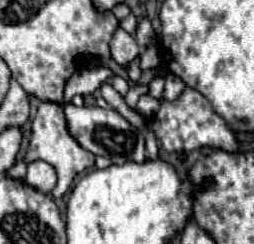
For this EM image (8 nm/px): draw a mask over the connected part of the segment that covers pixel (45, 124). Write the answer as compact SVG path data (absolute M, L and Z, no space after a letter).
M50 101L40 103L36 119L32 121L32 137L30 137L28 151L24 155L24 163L32 163L32 161L38 161L38 159L50 163L58 171L58 185L52 191L54 197L64 197L70 191L74 179L80 173L94 167L94 155L88 153L84 147L80 147L74 141L74 137L68 133L66 119L64 119L64 109L62 109L60 103L50 103Z

